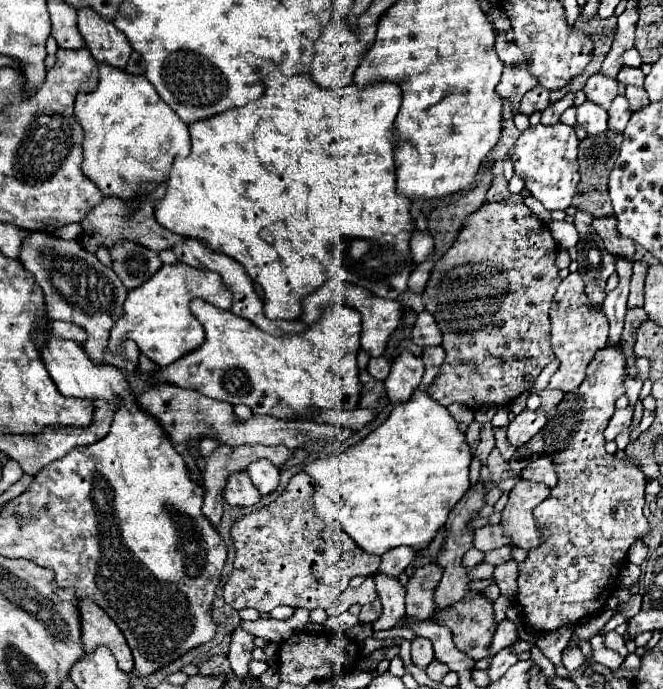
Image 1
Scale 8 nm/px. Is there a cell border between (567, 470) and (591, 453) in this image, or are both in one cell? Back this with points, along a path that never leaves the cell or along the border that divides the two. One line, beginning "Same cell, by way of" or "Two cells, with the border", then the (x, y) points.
Same cell, by way of (581, 460), (588, 450)

